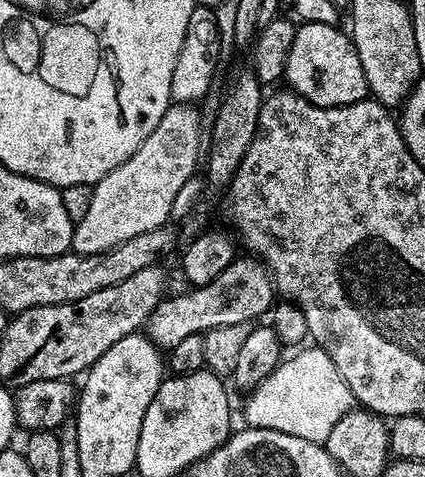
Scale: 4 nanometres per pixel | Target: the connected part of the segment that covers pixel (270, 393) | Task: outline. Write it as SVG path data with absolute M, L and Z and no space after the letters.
M300 348L292 352L295 354L291 358L288 356L280 360L279 366L256 389L246 394L247 406L243 413L247 416L246 424L250 428L272 429L285 435L326 443L337 419L351 412L351 392L345 379L341 379L341 371L333 367L333 359L329 359L323 349L307 348Z

